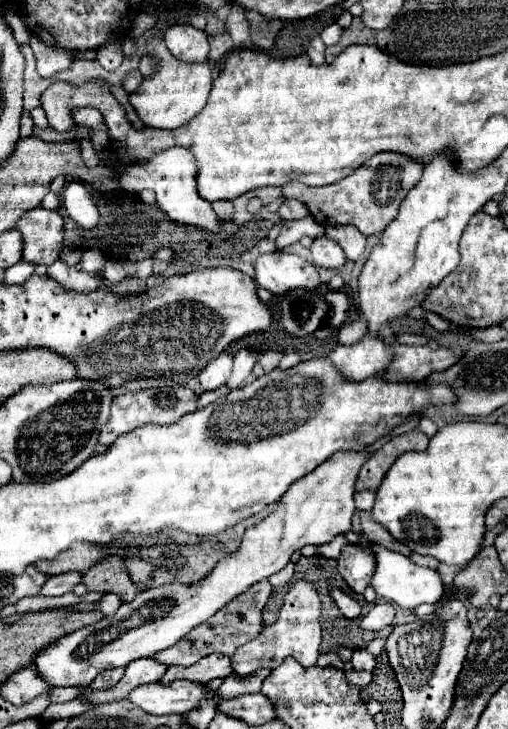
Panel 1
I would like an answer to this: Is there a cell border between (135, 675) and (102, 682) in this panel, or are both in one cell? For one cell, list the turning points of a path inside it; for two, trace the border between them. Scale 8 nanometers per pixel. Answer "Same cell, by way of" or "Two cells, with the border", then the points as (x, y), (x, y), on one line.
Two cells, with the border (88, 687), (89, 689), (96, 690), (107, 690), (113, 688), (123, 678), (123, 675), (125, 675), (126, 668)

